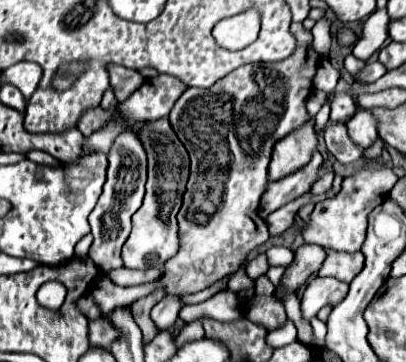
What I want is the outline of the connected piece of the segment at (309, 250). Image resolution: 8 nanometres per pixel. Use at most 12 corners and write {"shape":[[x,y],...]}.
{"shape":[[305,243],[283,275],[283,287],[295,291],[319,271],[325,247]]}

